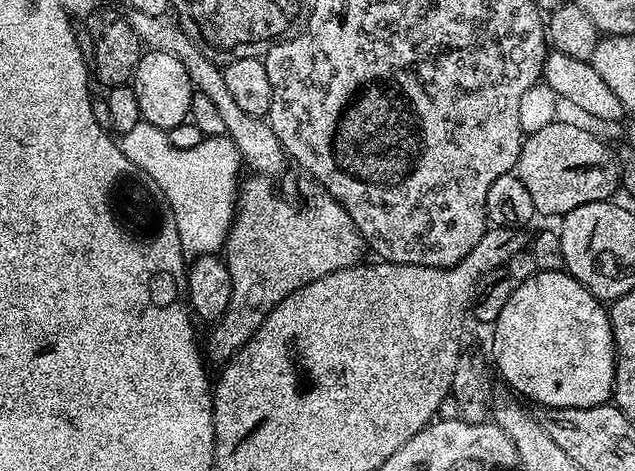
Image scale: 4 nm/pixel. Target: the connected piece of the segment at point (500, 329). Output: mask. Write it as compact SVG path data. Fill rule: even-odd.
M537 271L536 275L531 276L530 279L519 281L515 290L510 294L510 302L506 302L506 306L502 306L502 314L498 314L495 324L491 325L490 332L492 332L492 354L490 353L490 356L494 361L495 371L498 373L499 379L501 376L517 392L517 394L515 393L517 397L526 396L533 400L533 405L542 408L589 408L607 404L613 399L612 387L616 381L616 347L612 337L612 318L609 309L596 299L596 295L590 289L569 276L567 271Z

